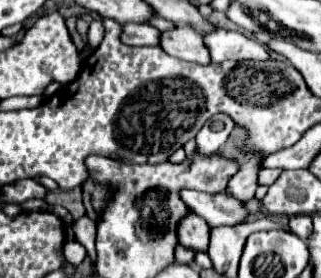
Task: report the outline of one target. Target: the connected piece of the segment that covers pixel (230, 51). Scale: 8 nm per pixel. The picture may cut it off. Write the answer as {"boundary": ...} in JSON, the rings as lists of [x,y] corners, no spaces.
{"boundary":[[[215,29],[209,33],[203,33],[203,43],[211,55],[211,63],[223,63],[227,59],[235,59],[235,61],[269,59],[265,45],[261,45],[255,39],[249,39],[237,31]]]}

